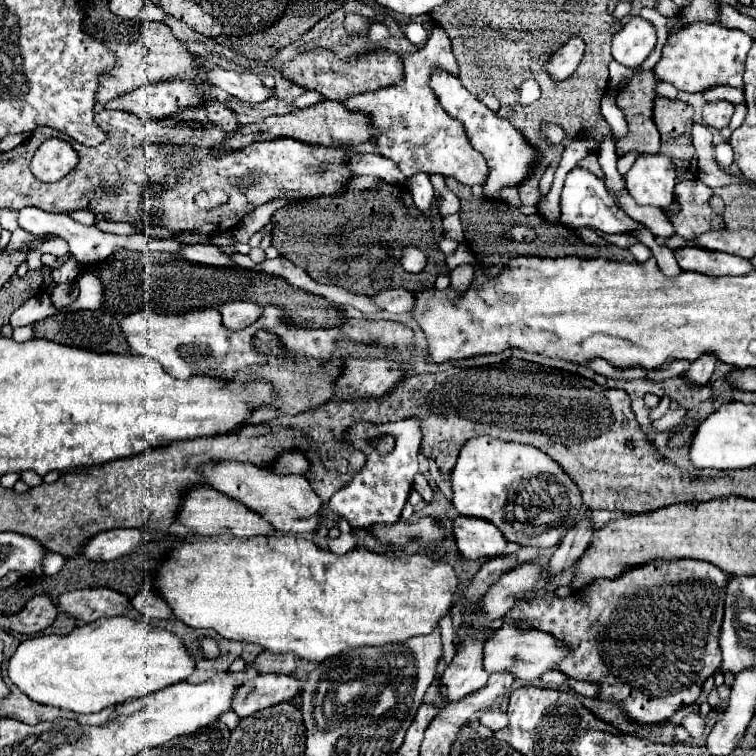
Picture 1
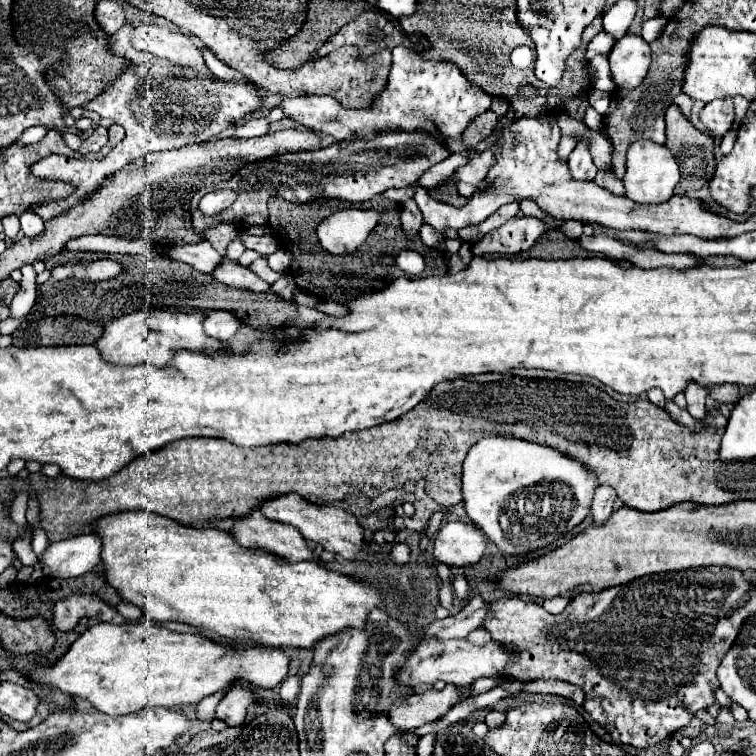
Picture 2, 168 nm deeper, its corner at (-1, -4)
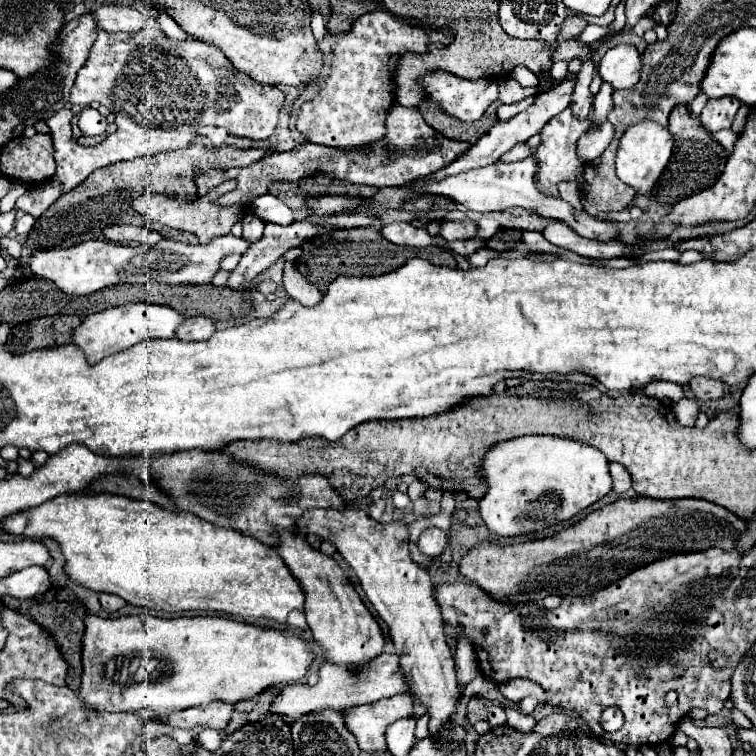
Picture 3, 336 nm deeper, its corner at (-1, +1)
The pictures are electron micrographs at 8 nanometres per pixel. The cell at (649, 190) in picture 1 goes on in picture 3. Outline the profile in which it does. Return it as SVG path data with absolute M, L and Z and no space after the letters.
M640 121L640 123L628 125L628 129L620 137L620 145L618 145L616 175L626 185L634 187L636 193L640 193L640 195L650 193L670 161L672 145L674 145L674 139L672 139L670 131L662 125L658 125L656 121Z

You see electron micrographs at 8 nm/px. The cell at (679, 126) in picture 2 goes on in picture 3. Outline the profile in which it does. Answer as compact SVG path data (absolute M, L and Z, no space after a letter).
M678 105L672 109L668 129L674 133L674 151L668 169L660 179L660 185L656 187L656 197L660 197L660 201L666 203L676 203L692 193L700 193L712 187L718 181L726 165L726 149L720 143L716 143L704 127L696 125L686 105Z

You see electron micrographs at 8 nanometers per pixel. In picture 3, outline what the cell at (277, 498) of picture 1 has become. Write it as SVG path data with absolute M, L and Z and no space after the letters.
M308 509L308 513L304 513L296 523L298 523L298 531L314 533L326 541L332 541L338 547L338 553L354 569L368 601L374 605L380 619L388 627L388 635L394 643L396 655L400 657L400 667L402 667L404 679L410 685L410 695L418 697L418 703L422 703L426 707L426 713L430 717L430 723L428 723L430 735L428 737L432 737L432 741L438 741L440 729L450 721L452 713L456 711L456 705L460 701L460 687L458 687L456 671L454 671L454 655L446 643L444 629L442 629L444 621L440 615L440 607L436 605L434 595L432 595L430 573L426 569L422 569L420 565L416 565L408 553L408 543L410 543L408 525L404 521L378 523L372 517L368 517L366 511L352 511L352 509L346 509L346 511Z

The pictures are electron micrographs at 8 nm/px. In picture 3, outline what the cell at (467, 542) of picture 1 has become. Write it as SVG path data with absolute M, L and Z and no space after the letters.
M430 527L430 529L424 529L420 539L418 539L418 549L428 555L428 557L440 557L442 551L444 551L444 545L446 545L446 535L444 531L436 529L436 527Z

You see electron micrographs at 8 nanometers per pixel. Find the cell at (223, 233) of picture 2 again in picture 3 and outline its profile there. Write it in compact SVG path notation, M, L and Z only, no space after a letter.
M234 181L234 187L232 183L223 182L215 189L208 191L204 197L196 197L192 201L188 199L178 199L178 197L166 197L166 195L156 195L156 193L144 193L136 199L132 199L132 209L138 211L140 215L148 217L150 221L158 221L162 225L168 225L168 227L174 227L178 231L186 231L186 233L192 233L200 239L200 243L206 243L206 241L212 241L214 237L220 237L220 235L226 235L230 233L230 229L236 224L236 221L240 221L242 217L242 207L238 203L234 205L220 205L218 203L218 197L226 194L226 191L231 192L236 187Z

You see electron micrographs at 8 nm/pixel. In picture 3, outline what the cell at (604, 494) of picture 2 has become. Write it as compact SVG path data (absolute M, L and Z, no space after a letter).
M610 463L610 475L614 481L614 493L624 493L632 487L632 477L620 463Z

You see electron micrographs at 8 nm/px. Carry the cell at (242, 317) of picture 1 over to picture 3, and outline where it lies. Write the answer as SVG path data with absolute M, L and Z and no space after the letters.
M208 317L186 319L180 329L176 329L176 339L180 341L206 341L216 331L214 321Z

